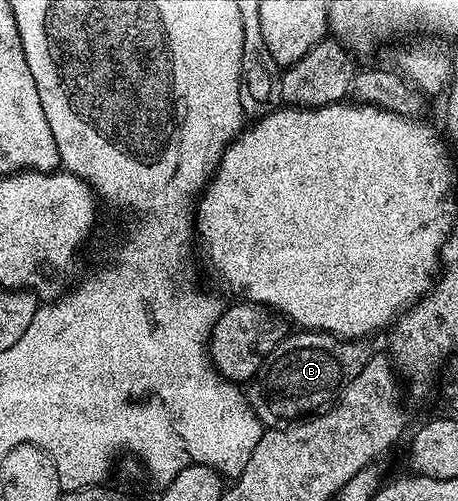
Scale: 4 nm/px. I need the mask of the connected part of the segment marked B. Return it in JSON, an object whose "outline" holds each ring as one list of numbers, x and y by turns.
{"outline":[[292,332,264,359,250,382,246,394,251,410,267,429,278,429,284,423,318,414,332,404,330,393,342,391,371,362,373,350,367,344,363,339,344,339,331,333]]}

